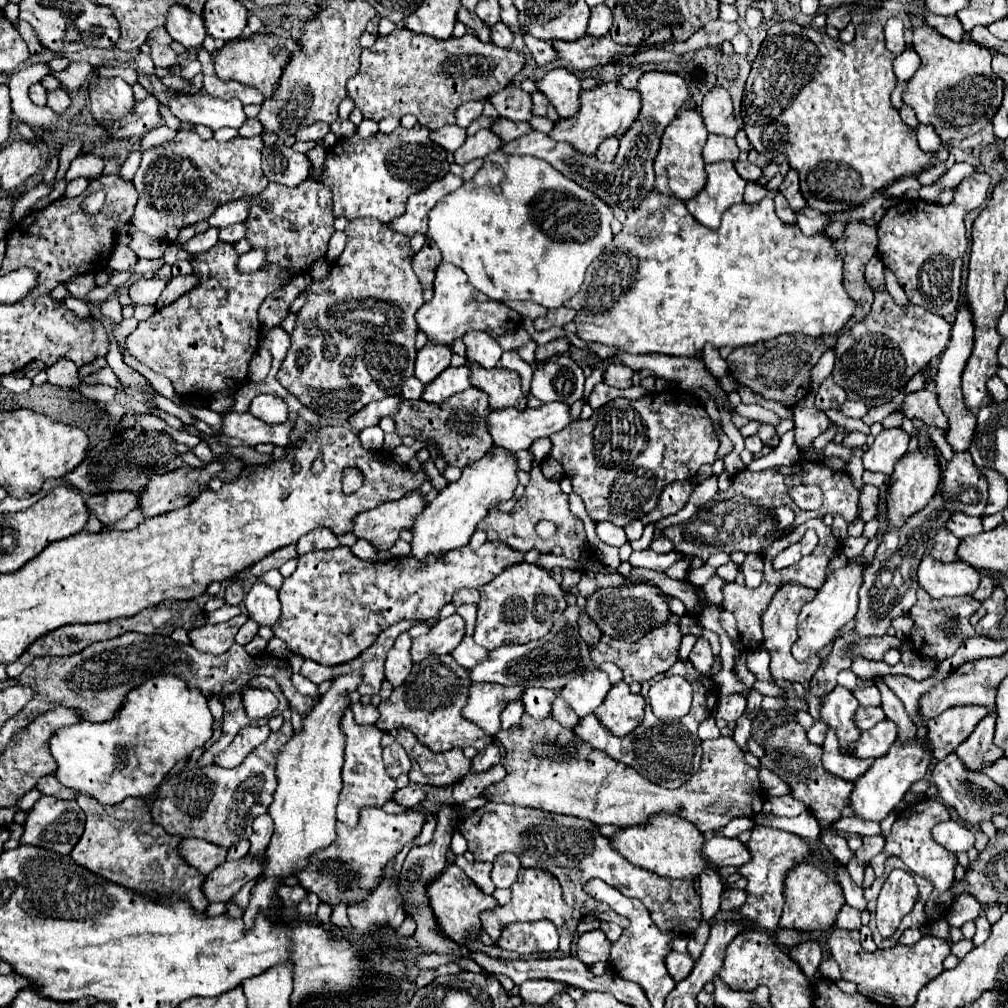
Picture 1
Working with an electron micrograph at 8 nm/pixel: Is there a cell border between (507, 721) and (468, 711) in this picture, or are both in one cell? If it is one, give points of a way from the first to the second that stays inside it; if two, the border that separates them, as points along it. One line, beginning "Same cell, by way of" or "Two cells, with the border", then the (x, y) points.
Two cells, with the border (501, 729), (501, 712), (503, 712), (503, 710), (511, 702), (513, 702), (513, 700), (521, 699)

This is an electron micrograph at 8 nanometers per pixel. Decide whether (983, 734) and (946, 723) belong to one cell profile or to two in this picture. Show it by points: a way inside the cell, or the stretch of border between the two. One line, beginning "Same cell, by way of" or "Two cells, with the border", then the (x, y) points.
Two cells, with the border (955, 753), (959, 744), (962, 744), (973, 733), (973, 730), (981, 723), (981, 720), (986, 719), (989, 714), (995, 712)

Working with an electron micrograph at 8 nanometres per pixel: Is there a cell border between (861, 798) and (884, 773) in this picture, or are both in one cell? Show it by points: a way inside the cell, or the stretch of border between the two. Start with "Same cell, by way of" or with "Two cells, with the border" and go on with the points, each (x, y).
Same cell, by way of (870, 783)

